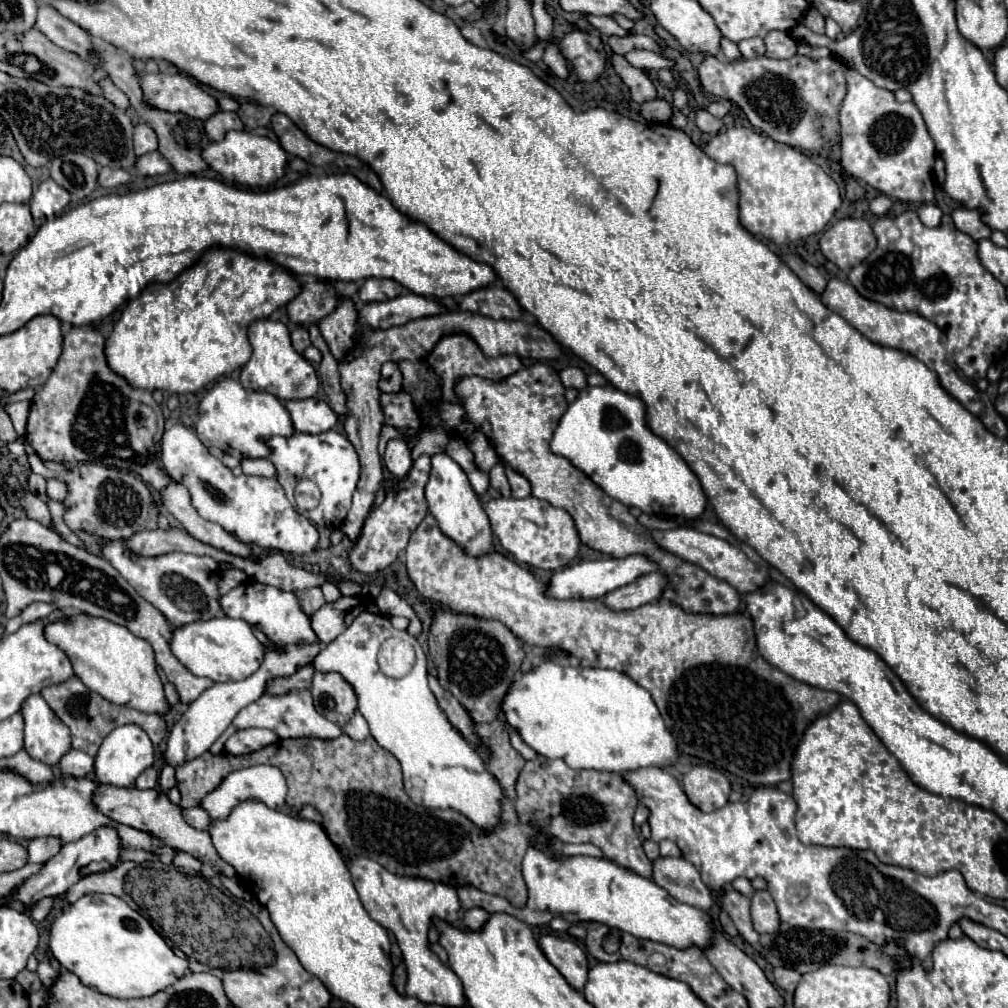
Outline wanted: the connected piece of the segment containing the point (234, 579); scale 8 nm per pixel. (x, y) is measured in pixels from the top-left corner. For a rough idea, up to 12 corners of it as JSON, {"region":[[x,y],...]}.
{"region":[[231,568],[222,572],[219,595],[241,585],[247,575]]}

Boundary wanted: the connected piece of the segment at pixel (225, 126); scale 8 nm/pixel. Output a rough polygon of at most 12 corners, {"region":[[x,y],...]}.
{"region":[[213,113],[203,125],[211,141],[229,129],[243,129],[239,115]]}

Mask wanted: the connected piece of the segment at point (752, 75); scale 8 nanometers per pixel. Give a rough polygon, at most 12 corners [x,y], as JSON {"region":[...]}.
{"region":[[721,63],[703,87],[755,129],[821,153],[839,139],[845,63]]}

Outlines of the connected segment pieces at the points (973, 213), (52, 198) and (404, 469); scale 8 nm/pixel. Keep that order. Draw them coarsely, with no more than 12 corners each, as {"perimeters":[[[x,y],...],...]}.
{"perimeters":[[[959,207],[953,223],[973,239],[989,237],[991,229],[983,225],[977,209]],[[47,179],[29,205],[35,219],[53,219],[69,205],[67,189]],[[405,441],[387,443],[385,467],[395,477],[411,471],[411,451]]]}

